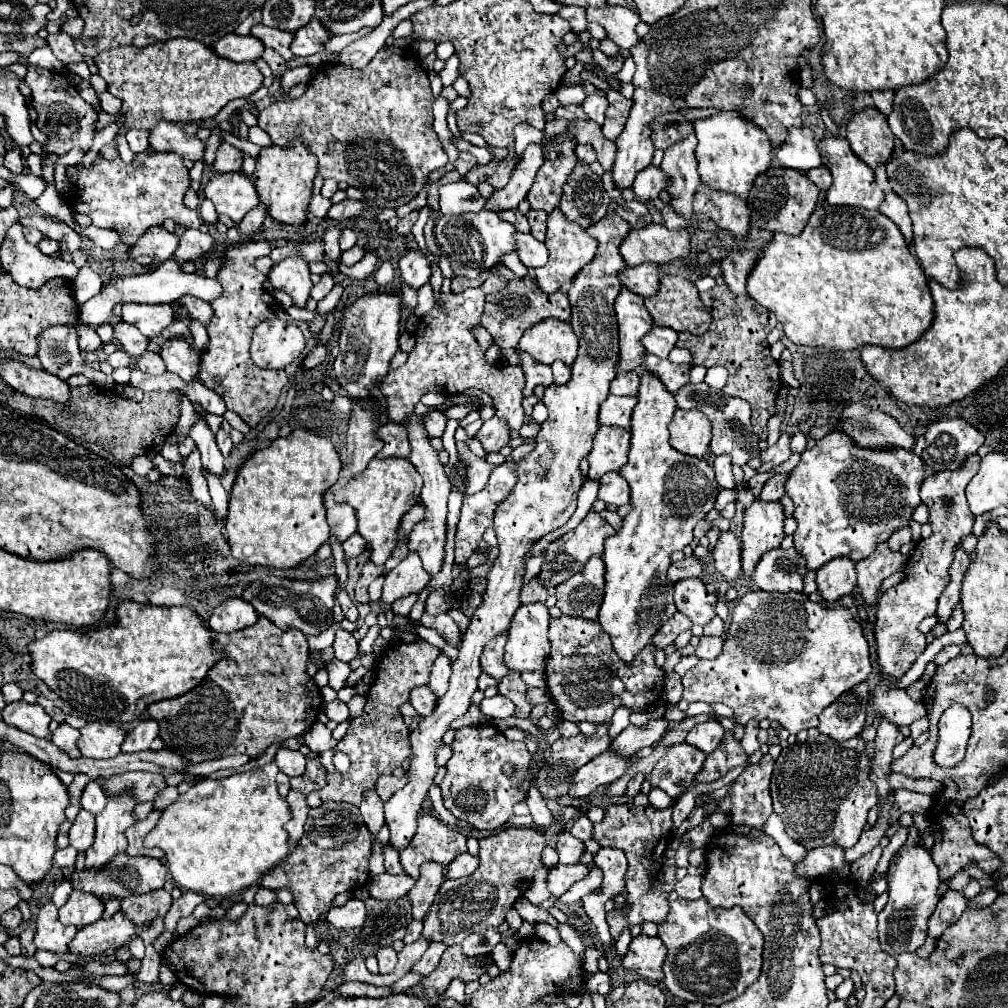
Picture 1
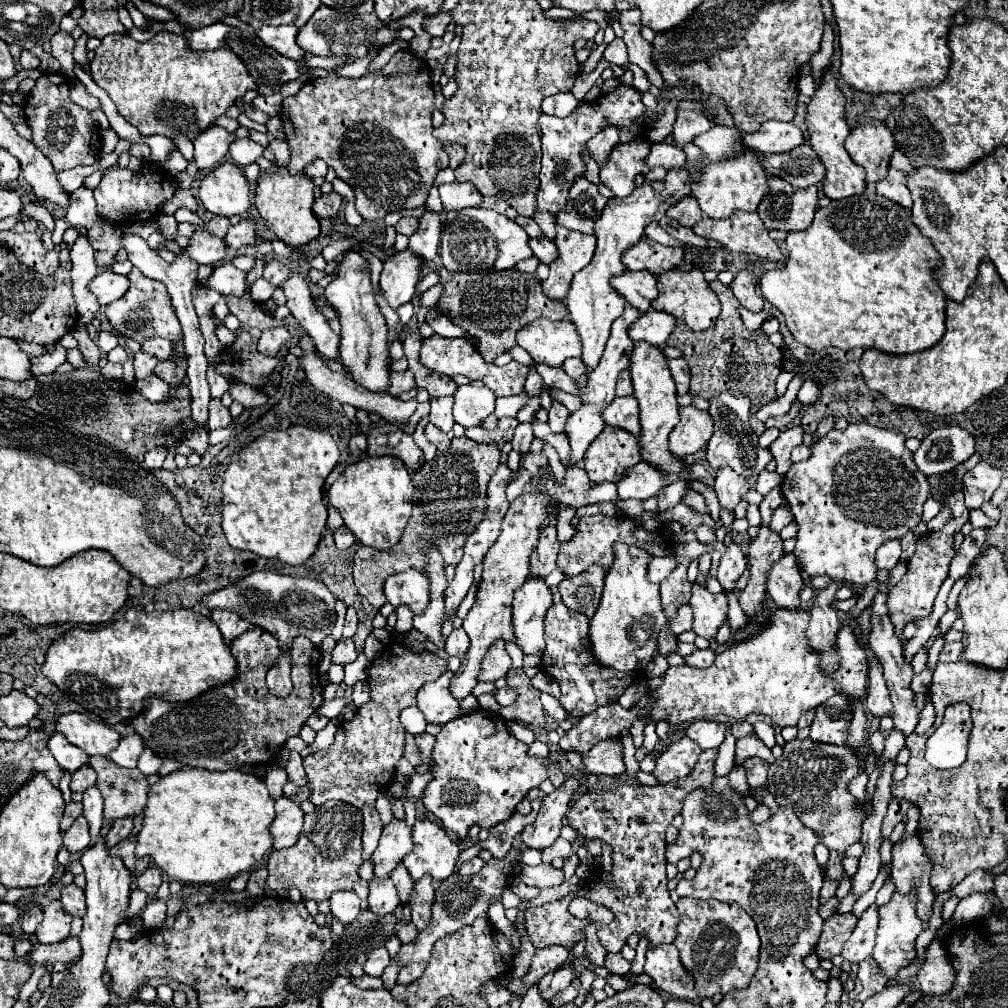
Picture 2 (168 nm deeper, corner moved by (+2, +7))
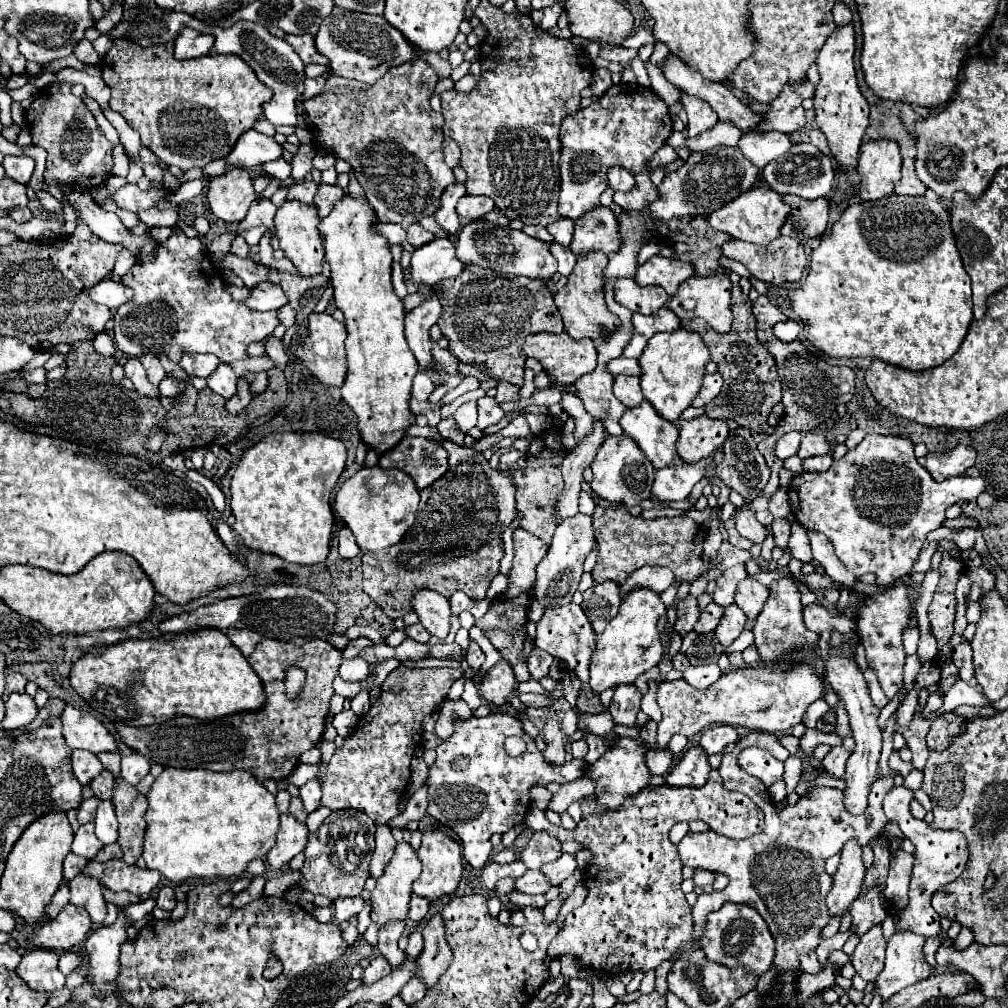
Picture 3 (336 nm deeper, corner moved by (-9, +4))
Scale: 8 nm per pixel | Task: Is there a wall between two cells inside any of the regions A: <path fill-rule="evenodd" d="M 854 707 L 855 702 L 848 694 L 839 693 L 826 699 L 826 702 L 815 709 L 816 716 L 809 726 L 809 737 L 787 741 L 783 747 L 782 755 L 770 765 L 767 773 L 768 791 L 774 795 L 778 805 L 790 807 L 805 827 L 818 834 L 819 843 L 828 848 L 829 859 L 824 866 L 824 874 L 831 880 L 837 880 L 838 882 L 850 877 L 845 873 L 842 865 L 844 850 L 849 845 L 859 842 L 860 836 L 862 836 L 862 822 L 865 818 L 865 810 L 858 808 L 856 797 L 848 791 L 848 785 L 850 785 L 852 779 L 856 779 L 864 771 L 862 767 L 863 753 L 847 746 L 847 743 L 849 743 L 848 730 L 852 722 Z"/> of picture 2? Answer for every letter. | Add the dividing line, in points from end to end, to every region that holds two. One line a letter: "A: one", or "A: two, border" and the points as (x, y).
A: two, border (809, 737), (814, 741), (832, 742), (846, 746)

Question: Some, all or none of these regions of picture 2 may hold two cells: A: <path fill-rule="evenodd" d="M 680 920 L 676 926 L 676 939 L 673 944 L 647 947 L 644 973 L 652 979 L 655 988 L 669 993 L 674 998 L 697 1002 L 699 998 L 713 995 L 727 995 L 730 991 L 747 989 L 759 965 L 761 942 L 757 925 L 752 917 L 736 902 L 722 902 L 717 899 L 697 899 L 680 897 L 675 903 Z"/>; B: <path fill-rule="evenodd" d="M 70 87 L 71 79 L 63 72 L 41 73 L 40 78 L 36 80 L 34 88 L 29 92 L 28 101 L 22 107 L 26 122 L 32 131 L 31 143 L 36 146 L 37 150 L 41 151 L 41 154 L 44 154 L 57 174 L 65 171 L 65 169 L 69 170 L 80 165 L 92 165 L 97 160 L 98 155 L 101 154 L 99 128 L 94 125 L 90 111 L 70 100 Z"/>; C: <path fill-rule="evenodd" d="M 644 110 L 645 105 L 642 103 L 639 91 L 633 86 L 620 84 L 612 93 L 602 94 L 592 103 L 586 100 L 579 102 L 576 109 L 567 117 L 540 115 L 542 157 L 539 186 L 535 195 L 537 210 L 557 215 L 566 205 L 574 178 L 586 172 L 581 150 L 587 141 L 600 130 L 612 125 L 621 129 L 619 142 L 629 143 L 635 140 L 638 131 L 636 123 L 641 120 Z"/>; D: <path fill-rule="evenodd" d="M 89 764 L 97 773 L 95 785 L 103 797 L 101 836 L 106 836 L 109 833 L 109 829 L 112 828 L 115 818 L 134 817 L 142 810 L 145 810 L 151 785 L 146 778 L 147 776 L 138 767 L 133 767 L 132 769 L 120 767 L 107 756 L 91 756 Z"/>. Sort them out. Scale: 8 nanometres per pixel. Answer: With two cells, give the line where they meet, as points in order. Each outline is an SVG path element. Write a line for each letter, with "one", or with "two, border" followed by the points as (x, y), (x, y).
A: two, border (673, 943), (678, 952), (679, 963), (692, 980), (692, 988), (699, 997)
B: one
C: one
D: one

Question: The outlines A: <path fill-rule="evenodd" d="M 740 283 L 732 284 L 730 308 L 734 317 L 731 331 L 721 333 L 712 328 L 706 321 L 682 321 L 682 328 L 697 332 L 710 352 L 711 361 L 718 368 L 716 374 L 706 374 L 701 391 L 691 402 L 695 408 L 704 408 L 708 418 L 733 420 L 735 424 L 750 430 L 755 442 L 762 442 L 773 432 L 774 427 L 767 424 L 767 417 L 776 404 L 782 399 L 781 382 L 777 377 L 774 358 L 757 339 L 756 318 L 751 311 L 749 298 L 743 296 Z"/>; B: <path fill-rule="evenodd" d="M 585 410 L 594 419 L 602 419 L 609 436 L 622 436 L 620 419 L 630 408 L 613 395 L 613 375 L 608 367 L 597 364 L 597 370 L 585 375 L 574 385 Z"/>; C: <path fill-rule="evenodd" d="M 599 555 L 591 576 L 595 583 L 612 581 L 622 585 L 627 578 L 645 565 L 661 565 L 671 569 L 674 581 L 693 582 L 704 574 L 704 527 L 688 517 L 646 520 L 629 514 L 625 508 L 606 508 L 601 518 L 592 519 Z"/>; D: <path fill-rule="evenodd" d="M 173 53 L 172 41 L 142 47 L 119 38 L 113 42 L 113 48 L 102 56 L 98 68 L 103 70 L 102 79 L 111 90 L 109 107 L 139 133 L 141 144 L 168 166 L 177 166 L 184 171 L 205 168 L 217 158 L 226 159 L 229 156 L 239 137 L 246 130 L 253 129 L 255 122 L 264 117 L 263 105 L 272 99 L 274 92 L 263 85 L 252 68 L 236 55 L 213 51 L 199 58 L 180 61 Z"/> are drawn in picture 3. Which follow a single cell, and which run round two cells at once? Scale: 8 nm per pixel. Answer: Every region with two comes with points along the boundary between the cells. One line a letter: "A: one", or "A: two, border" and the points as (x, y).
A: two, border (718, 370), (723, 380), (722, 385), (714, 398), (703, 407)
B: one
C: one
D: one

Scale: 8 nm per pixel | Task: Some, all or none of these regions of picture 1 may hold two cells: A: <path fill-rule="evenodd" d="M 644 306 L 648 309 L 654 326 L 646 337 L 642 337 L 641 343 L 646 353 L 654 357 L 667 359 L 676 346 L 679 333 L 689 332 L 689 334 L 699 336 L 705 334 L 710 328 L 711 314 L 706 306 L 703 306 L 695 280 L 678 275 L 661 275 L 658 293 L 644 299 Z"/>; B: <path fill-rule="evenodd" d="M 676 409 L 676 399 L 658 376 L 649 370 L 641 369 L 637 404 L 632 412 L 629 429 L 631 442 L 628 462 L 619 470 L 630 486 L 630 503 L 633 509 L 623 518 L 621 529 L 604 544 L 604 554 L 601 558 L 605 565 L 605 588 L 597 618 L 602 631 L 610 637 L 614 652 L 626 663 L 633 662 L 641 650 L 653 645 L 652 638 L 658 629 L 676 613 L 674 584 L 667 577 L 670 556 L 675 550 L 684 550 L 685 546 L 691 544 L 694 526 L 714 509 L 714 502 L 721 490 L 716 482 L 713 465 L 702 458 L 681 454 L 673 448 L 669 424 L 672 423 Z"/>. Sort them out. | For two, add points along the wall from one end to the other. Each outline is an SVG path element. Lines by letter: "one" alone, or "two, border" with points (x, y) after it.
A: two, border (654, 325), (667, 326), (679, 332)
B: one

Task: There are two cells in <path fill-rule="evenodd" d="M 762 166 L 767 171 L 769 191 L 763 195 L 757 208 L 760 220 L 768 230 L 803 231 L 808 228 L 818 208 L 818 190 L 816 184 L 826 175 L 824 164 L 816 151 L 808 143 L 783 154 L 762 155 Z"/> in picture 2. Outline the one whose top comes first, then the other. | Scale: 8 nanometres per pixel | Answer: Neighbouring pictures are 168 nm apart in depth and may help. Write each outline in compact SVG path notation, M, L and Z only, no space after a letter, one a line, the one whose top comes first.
M808 143L783 154L762 155L762 166L768 175L780 176L796 188L808 188L823 181L824 164Z
M768 175L769 191L757 208L760 220L768 230L803 231L808 228L818 208L815 185L796 188L780 176Z

